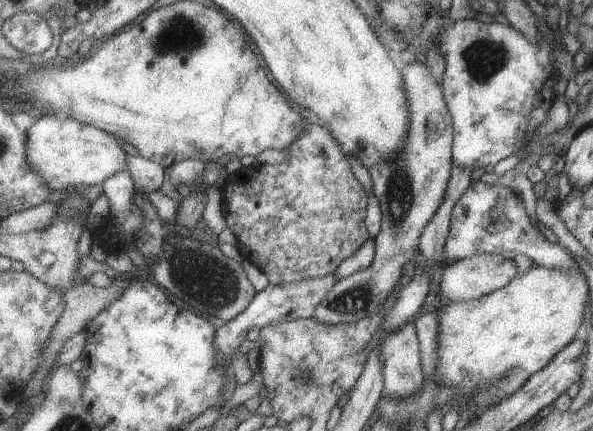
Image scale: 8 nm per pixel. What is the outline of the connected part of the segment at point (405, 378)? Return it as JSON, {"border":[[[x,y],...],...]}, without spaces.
{"border":[[[412,322],[398,327],[380,345],[384,391],[382,399],[404,399],[424,387],[420,347]]]}

